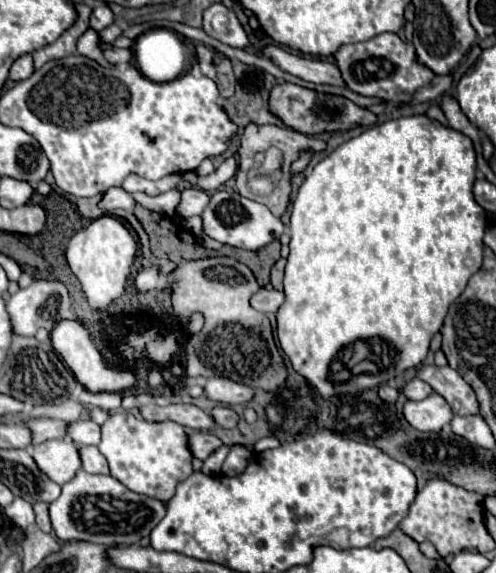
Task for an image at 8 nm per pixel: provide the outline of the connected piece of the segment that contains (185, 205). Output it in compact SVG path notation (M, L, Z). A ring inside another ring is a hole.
M187 186L181 190L181 202L177 206L177 214L187 218L187 216L199 216L203 212L203 208L207 206L209 196L195 188L195 186Z

